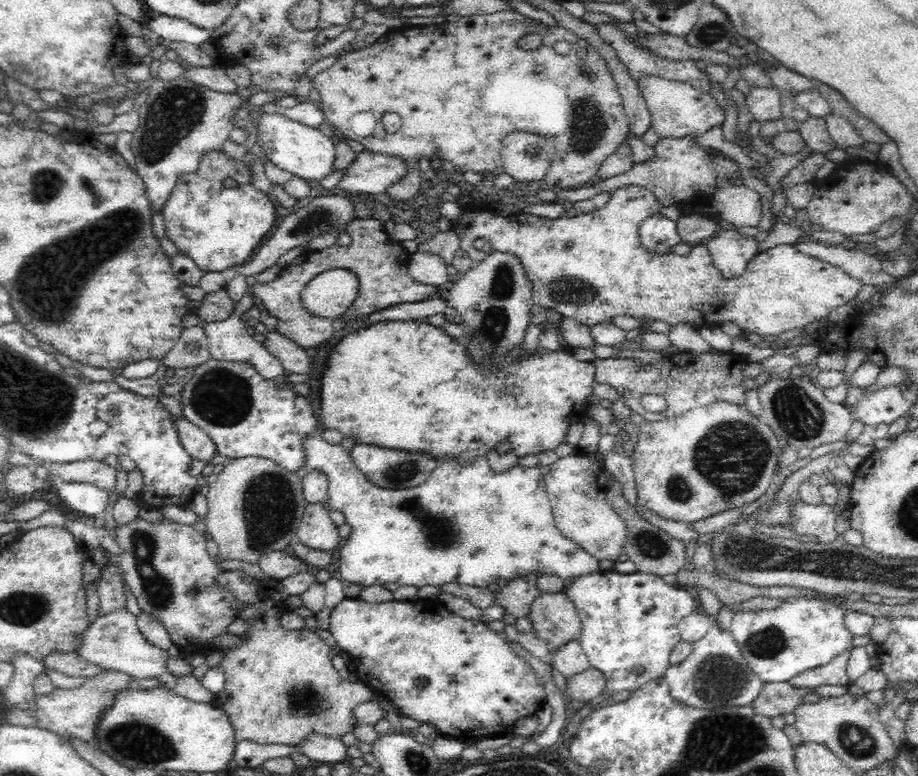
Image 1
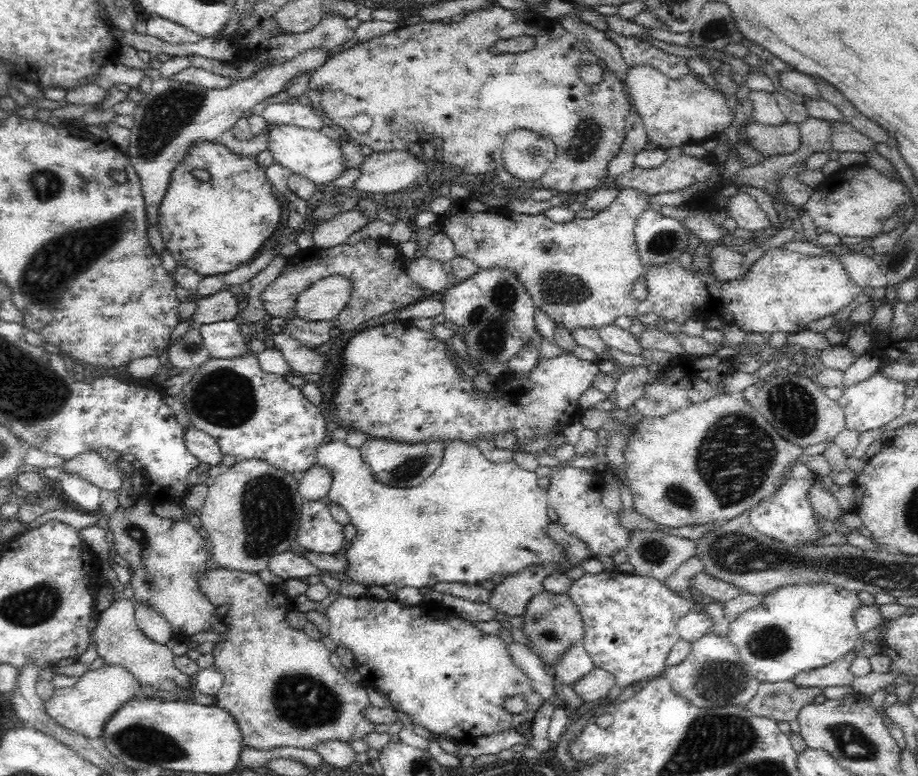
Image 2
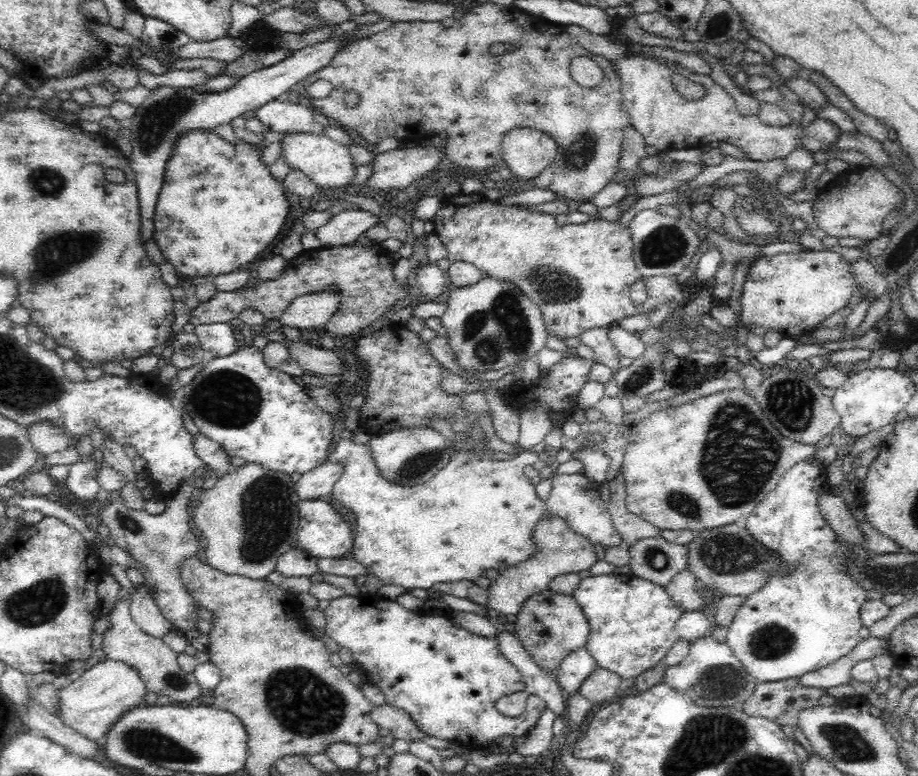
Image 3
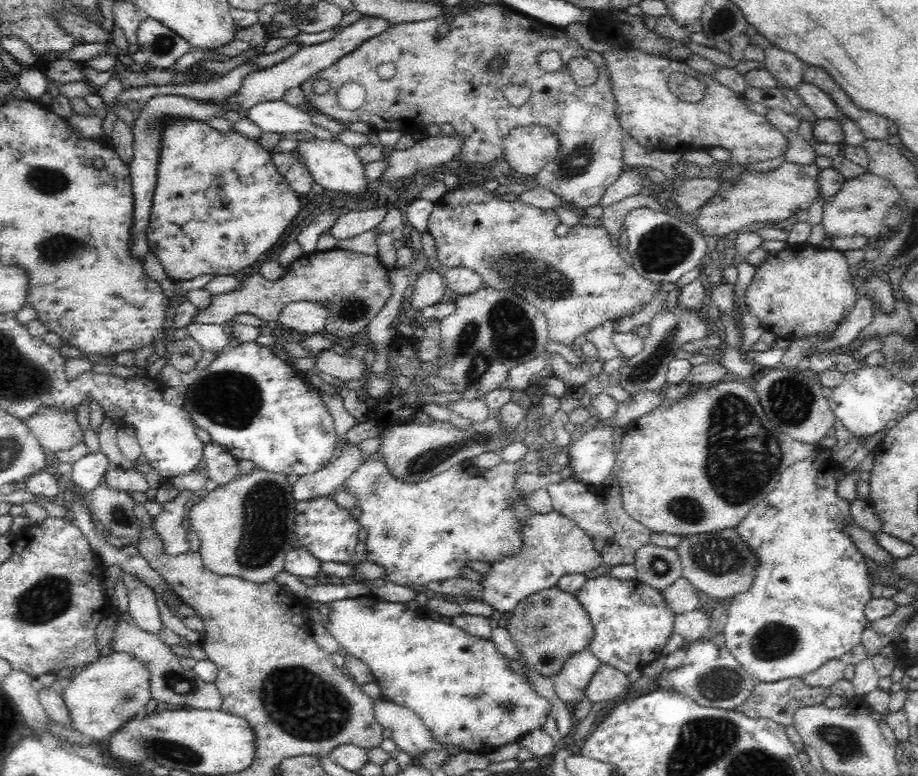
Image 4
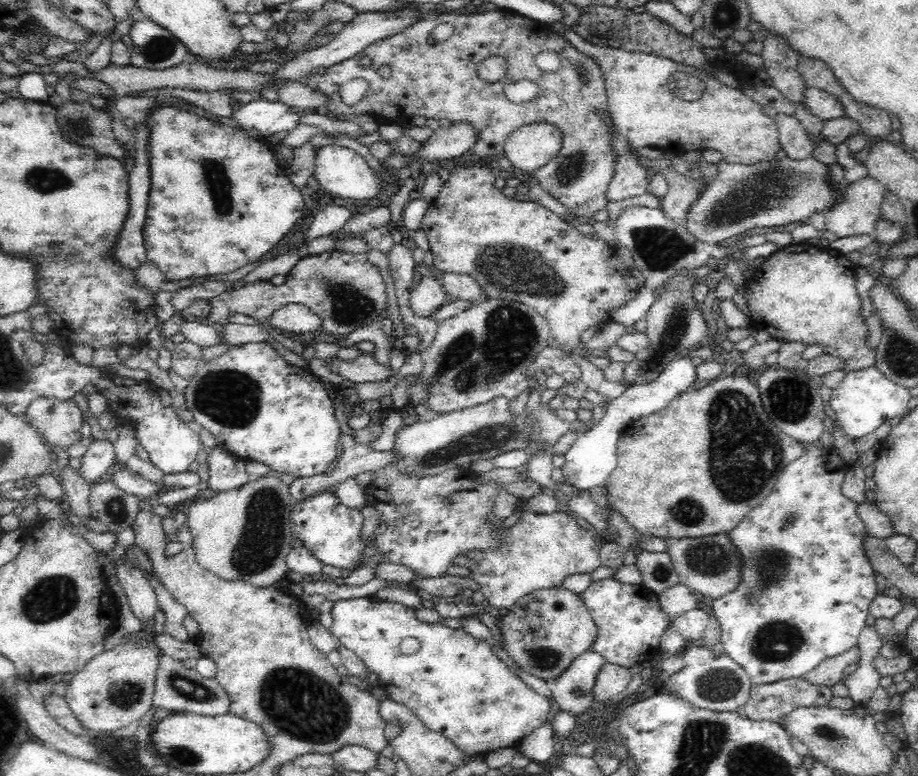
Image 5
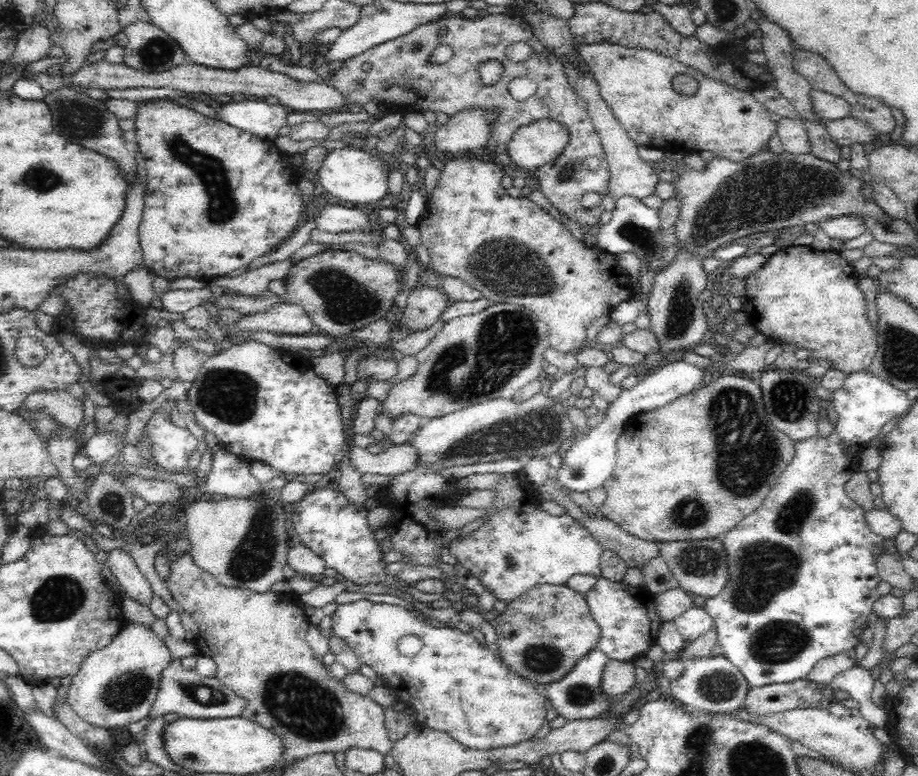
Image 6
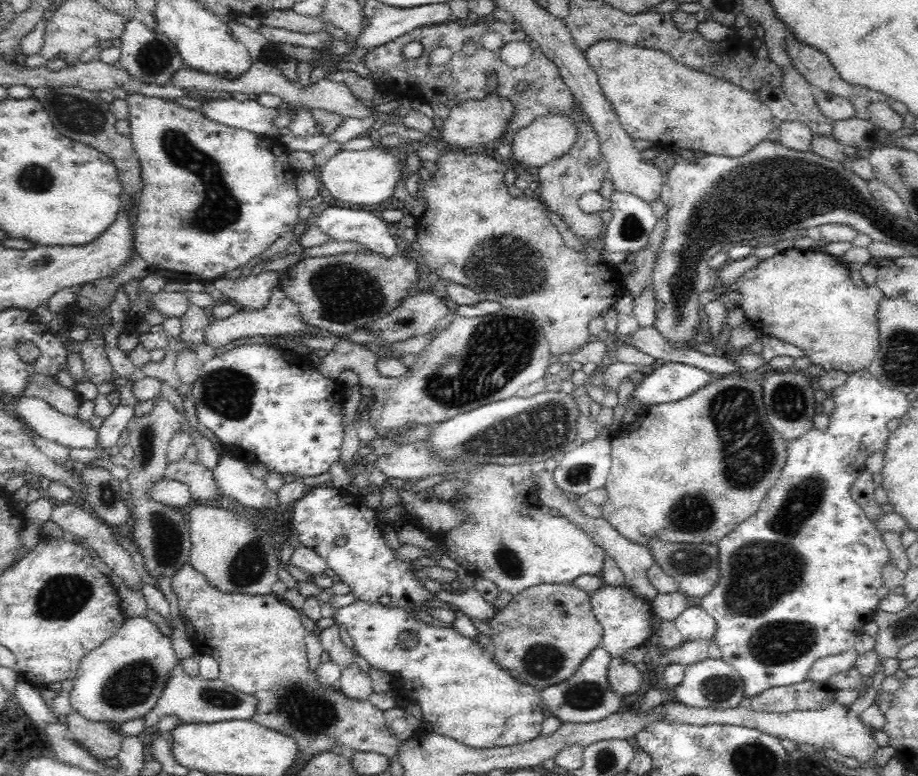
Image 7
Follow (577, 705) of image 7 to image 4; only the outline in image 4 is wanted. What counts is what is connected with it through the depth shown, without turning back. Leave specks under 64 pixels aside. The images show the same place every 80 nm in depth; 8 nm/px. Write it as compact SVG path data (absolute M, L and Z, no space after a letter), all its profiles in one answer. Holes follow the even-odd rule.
M588 648L575 652L562 664L562 668L552 676L556 694L566 704L585 699L584 690L591 676L601 665L598 657Z

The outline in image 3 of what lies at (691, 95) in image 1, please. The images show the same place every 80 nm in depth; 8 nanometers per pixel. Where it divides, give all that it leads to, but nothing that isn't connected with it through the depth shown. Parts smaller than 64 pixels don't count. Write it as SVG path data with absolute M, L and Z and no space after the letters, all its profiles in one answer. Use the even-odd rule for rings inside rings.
M622 55L613 66L620 78L623 104L631 125L644 137L648 146L661 150L680 150L680 148L704 148L708 142L724 139L740 150L744 150L749 160L768 162L776 158L785 159L800 146L802 131L799 123L772 126L762 123L756 115L738 115L734 100L724 88L713 82L709 76L693 74L690 69L678 67L678 74L704 86L706 94L700 100L684 100L672 86L670 76L673 67L666 67L658 61L646 57Z

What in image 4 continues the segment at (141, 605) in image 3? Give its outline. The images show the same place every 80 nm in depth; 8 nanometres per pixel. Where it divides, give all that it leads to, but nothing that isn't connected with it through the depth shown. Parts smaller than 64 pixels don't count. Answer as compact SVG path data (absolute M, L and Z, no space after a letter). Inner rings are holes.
M121 572L120 577L128 591L129 607L127 612L132 618L132 623L144 632L159 634L164 623L160 618L154 591L148 585L140 583L134 575Z

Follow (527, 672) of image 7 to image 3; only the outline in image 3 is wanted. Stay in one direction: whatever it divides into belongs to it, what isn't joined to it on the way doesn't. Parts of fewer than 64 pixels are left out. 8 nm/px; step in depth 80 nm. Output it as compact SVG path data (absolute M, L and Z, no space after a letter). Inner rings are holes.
M548 588L526 599L513 628L514 635L524 645L525 651L542 670L549 673L555 671L570 652L584 647L590 632L590 625L574 597L552 592Z

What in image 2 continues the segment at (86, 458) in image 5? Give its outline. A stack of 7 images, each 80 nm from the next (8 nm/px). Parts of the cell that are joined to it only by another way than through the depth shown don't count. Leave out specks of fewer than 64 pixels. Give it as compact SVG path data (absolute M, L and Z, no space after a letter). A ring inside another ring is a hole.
M64 472L60 473L55 481L61 485L64 495L68 495L70 502L73 502L78 508L90 514L100 510L101 489L98 487L80 479L78 475Z

